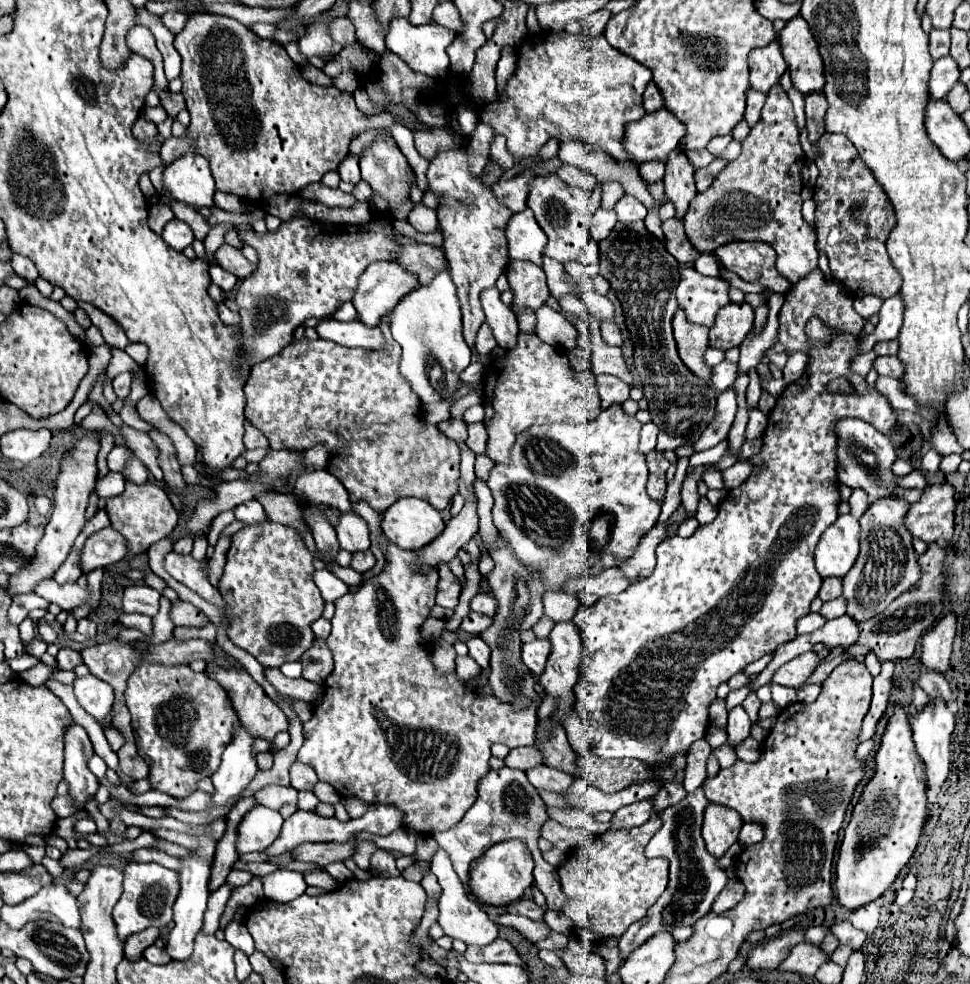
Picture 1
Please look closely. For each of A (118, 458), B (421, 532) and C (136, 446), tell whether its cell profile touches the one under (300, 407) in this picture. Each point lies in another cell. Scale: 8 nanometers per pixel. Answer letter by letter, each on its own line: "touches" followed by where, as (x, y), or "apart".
A: apart
B: touches (416, 498)
C: apart

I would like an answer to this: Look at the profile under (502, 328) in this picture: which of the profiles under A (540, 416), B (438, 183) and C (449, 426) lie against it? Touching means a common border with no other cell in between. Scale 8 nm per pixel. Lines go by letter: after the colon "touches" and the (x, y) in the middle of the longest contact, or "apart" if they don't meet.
A: touches (516, 343)
B: touches (481, 302)
C: apart

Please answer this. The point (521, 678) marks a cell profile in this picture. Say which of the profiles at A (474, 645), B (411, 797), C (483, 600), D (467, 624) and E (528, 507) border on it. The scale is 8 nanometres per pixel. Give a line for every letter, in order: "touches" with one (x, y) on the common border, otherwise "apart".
A: touches (487, 647)
B: touches (511, 704)
C: touches (496, 603)
D: touches (485, 628)
E: touches (522, 564)

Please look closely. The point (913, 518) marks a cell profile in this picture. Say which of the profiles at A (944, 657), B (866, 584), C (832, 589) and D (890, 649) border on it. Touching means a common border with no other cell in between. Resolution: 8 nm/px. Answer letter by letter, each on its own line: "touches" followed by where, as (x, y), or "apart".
A: apart
B: touches (905, 524)
C: apart
D: touches (937, 542)

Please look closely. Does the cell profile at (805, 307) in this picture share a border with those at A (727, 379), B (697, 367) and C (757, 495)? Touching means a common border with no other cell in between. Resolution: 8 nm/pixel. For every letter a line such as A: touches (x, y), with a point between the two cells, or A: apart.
A: apart
B: apart
C: touches (826, 324)

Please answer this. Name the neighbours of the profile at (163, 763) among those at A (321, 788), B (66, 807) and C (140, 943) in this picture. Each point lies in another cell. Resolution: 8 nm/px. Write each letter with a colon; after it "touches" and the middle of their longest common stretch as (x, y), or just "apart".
A: apart
B: apart
C: apart

